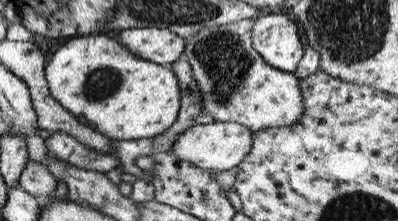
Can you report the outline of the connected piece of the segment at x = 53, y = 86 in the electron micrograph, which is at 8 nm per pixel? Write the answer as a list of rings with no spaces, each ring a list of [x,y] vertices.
[[[104,33],[71,38],[51,53],[43,67],[49,95],[76,120],[109,140],[156,136],[177,118],[180,92],[169,65],[157,65],[125,51]]]

